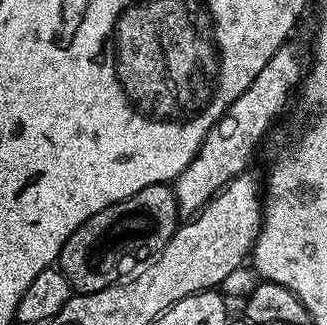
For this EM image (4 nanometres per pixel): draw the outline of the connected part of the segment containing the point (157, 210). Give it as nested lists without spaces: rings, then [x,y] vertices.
[[[151,183],[133,193],[133,197],[117,201],[101,213],[89,217],[65,241],[57,266],[76,292],[100,291],[113,283],[140,275],[169,245],[181,222],[174,186]]]

